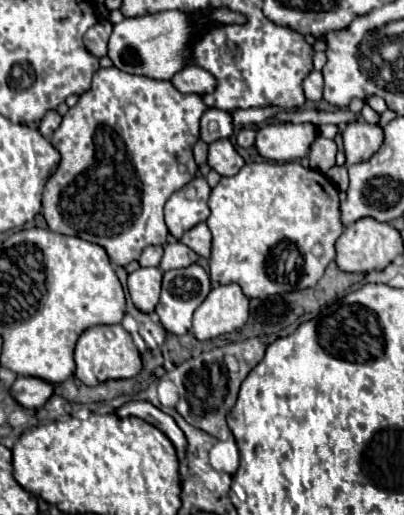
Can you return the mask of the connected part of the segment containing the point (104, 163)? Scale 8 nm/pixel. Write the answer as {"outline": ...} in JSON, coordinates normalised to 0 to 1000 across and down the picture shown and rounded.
{"outline":[[[290,130],[245,134],[235,142],[235,150],[230,150],[225,173],[215,181],[205,181],[196,188],[191,204],[176,208],[156,223],[156,235],[151,235],[146,250],[126,266],[126,282],[151,297],[151,317],[146,317],[146,328],[136,332],[136,340],[116,351],[111,371],[106,371],[106,421],[111,421],[116,437],[121,437],[121,445],[136,449],[136,452],[186,456],[186,460],[200,460],[200,464],[210,464],[220,472],[250,476],[265,487],[270,503],[285,507],[300,518],[309,518],[324,507],[339,507],[359,480],[369,480],[369,476],[408,476],[418,449],[413,449],[413,437],[403,429],[403,398],[423,383],[423,375],[453,367],[488,336],[488,320],[478,313],[478,282],[493,270],[493,231],[507,219],[507,212],[512,212],[512,204],[502,204],[493,184],[443,181],[418,157],[394,157],[394,153],[374,153],[374,150],[354,150],[354,146],[304,142]]]}

